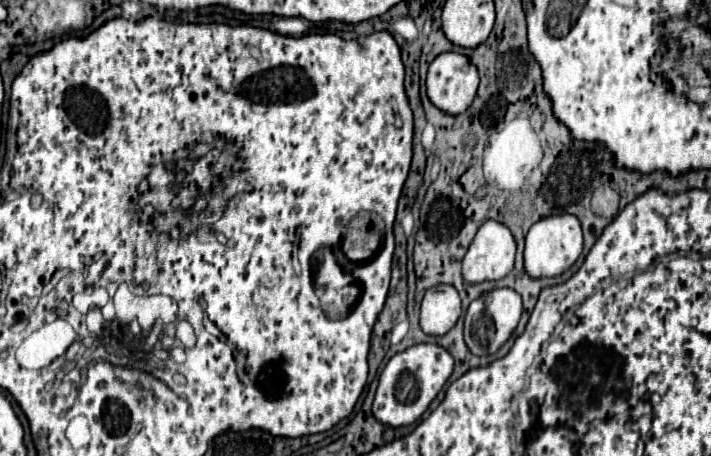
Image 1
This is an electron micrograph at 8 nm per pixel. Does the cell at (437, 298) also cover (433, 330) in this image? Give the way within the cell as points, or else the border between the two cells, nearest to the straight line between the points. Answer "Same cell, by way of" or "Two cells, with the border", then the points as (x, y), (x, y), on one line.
Same cell, by way of (441, 315)

